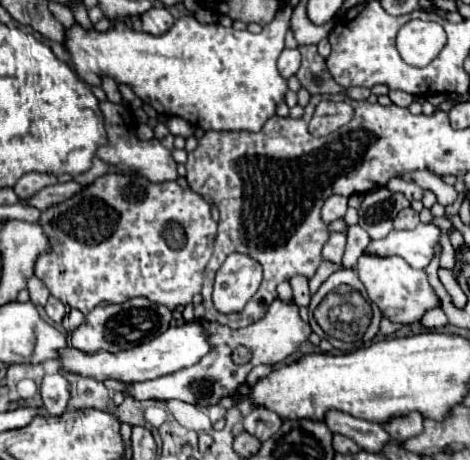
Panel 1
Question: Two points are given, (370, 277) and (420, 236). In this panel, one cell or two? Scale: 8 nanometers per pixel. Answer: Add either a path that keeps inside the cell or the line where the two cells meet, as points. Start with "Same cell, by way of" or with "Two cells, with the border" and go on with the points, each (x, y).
Two cells, with the border (365, 252), (380, 256), (399, 256), (402, 257), (405, 261), (407, 261), (407, 263), (411, 267), (414, 267), (415, 269), (425, 270)

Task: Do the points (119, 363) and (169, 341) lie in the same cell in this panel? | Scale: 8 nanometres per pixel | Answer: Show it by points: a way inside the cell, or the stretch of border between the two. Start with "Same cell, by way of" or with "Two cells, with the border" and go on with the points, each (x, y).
Same cell, by way of (143, 353)

